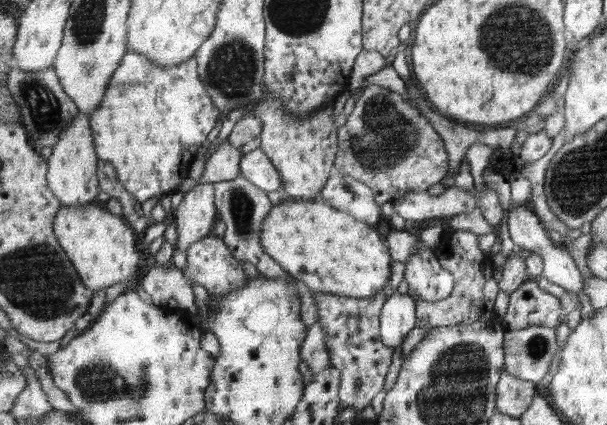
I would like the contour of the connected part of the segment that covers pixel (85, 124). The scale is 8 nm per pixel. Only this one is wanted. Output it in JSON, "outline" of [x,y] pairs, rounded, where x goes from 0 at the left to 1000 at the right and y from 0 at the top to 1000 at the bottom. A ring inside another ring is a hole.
{"outline":[[[129,266],[119,289],[102,308],[87,362],[81,374],[79,435],[86,454],[100,473],[102,487],[132,487],[142,478],[160,475],[166,449],[161,416],[161,386],[166,379],[155,341],[155,313],[148,304],[145,266]]]}

